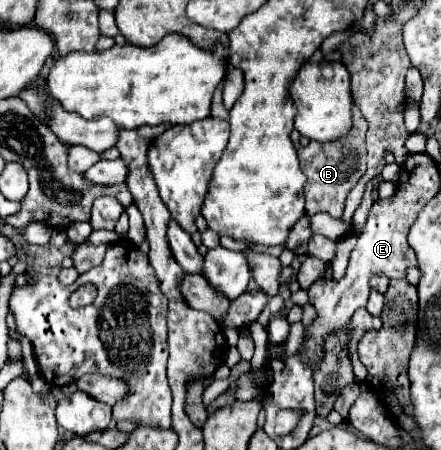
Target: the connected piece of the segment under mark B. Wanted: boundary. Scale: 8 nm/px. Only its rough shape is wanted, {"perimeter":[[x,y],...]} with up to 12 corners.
{"perimeter":[[367,123],[297,151],[307,215],[341,217],[365,173]]}

